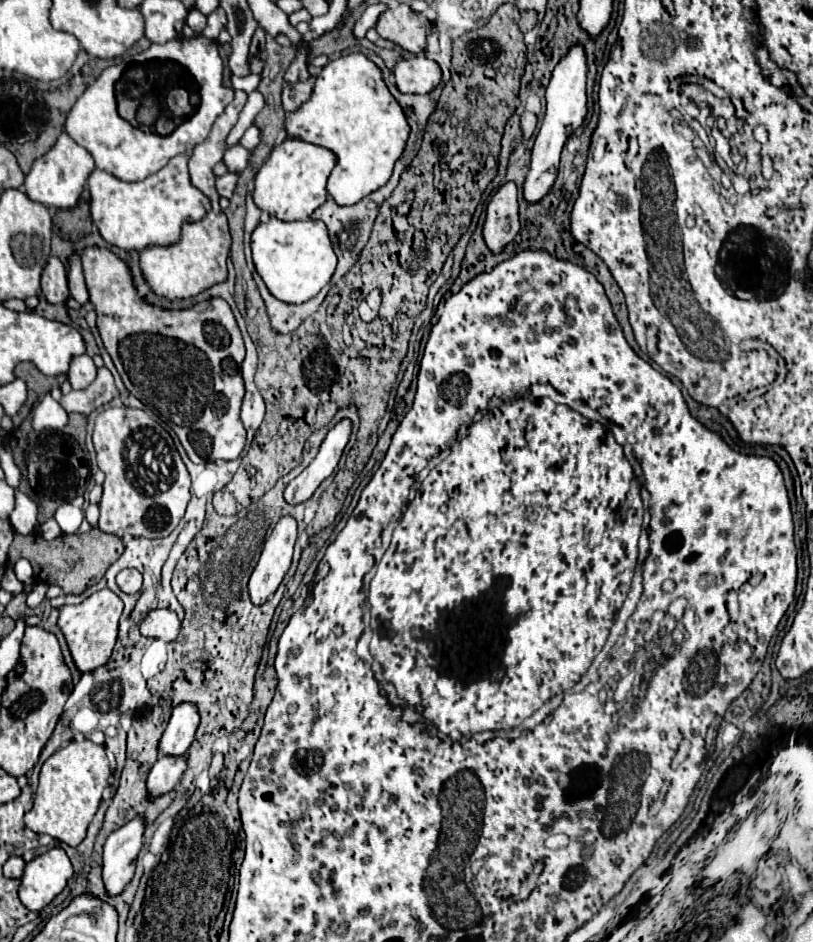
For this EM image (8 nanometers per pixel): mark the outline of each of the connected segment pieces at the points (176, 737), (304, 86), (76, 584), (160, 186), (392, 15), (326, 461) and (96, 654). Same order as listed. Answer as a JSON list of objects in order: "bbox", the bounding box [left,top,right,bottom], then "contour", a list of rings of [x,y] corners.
[{"bbox":[158,704,200,756],"contour":[[[180,704],[172,710],[168,728],[162,734],[158,752],[164,756],[184,756],[194,740],[200,716],[194,704]]]},{"bbox":[282,82,312,112],"contour":[[[296,82],[296,84],[286,84],[282,90],[282,106],[286,112],[298,110],[308,98],[312,96],[312,84],[310,82]]]},{"bbox":[8,528,124,594],"contour":[[[92,528],[86,534],[62,534],[50,542],[46,542],[40,534],[16,534],[8,552],[8,566],[26,558],[34,568],[36,580],[62,586],[66,594],[82,594],[86,588],[102,580],[106,570],[120,558],[122,550],[124,544],[118,536],[104,534],[98,528]]]},{"bbox":[88,154,210,250],"contour":[[[178,154],[174,156],[162,170],[158,170],[156,174],[140,180],[140,182],[124,182],[100,168],[96,168],[90,176],[88,176],[88,188],[90,188],[90,212],[92,212],[92,220],[98,226],[100,236],[110,242],[112,246],[124,248],[124,250],[142,250],[146,246],[154,246],[154,244],[174,244],[180,240],[180,226],[182,222],[190,220],[196,222],[200,220],[208,210],[210,210],[210,200],[190,184],[190,176],[188,176],[188,154]]]},{"bbox":[376,4,432,54],"contour":[[[398,4],[396,8],[388,8],[380,14],[376,32],[400,48],[418,54],[426,48],[426,38],[432,32],[432,22],[416,14],[408,4]]]},{"bbox":[284,420,350,506],"contour":[[[342,420],[338,422],[328,436],[324,438],[320,452],[316,454],[316,458],[302,470],[300,476],[296,476],[284,492],[284,500],[292,506],[306,502],[316,488],[334,472],[334,468],[340,462],[340,456],[344,452],[344,446],[348,444],[350,438],[350,420]]]},{"bbox":[58,590,122,672],"contour":[[[100,590],[86,598],[82,604],[60,608],[58,626],[68,642],[68,648],[80,672],[90,672],[108,662],[118,636],[118,618],[122,614],[122,608],[122,600],[110,590]]]}]

